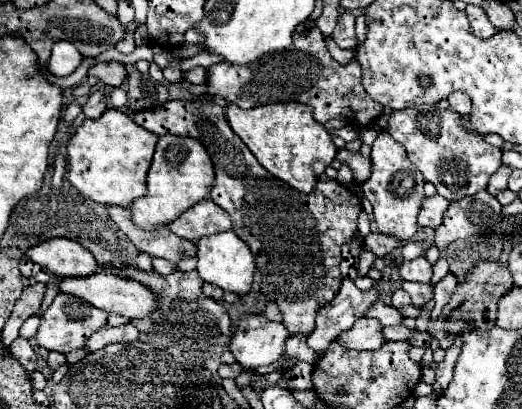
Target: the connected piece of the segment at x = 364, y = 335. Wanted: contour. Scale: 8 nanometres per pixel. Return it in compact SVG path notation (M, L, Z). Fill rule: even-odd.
M357 319L357 323L353 325L353 329L341 333L337 337L337 341L345 347L351 349L381 349L385 345L385 337L383 337L383 325L377 323L377 319Z

